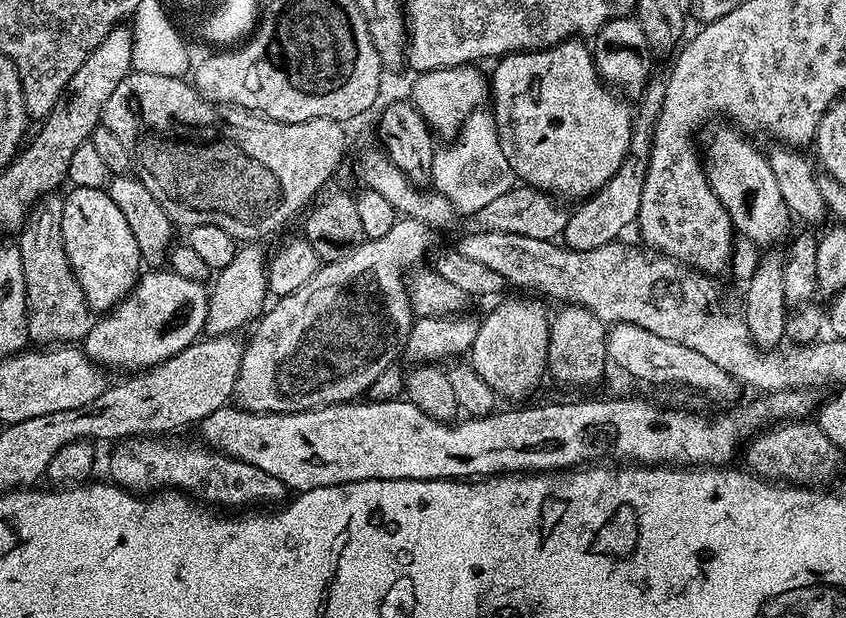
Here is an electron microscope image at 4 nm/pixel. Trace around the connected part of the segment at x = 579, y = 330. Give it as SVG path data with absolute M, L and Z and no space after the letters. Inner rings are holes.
M566 304L559 310L548 325L547 375L568 388L588 388L598 383L610 368L606 325L593 312L577 304Z

